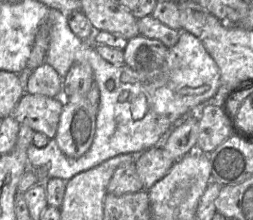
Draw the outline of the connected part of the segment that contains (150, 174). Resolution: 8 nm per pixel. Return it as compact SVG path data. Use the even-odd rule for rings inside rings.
M152 147L142 152L135 166L143 190L148 191L157 181L162 179L174 162L165 156L163 148Z

